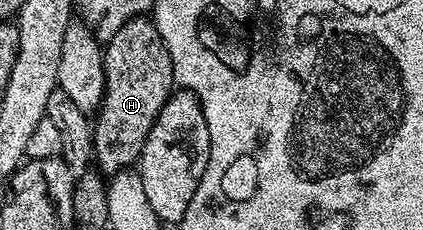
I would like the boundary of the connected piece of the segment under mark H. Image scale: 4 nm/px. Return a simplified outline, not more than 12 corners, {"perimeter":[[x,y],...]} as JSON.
{"perimeter":[[153,19],[105,41],[99,173],[137,165],[176,85]]}

